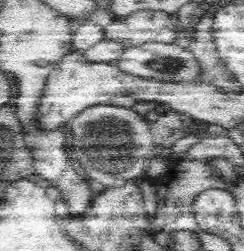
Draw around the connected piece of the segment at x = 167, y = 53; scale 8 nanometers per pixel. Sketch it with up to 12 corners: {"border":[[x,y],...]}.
{"border":[[146,43],[121,53],[123,73],[163,82],[197,81],[191,51]]}

